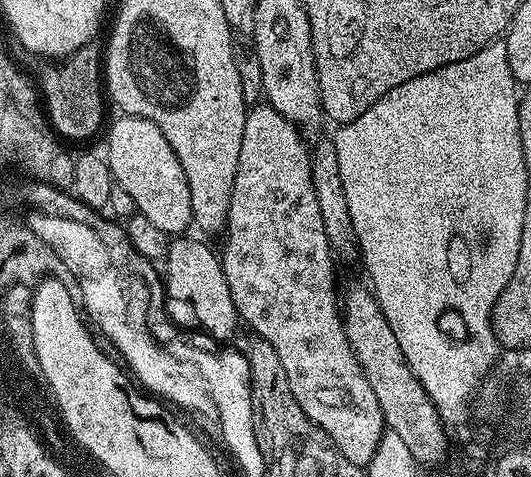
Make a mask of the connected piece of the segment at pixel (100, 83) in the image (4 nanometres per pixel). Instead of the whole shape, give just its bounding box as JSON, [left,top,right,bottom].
[35,41,106,140]

